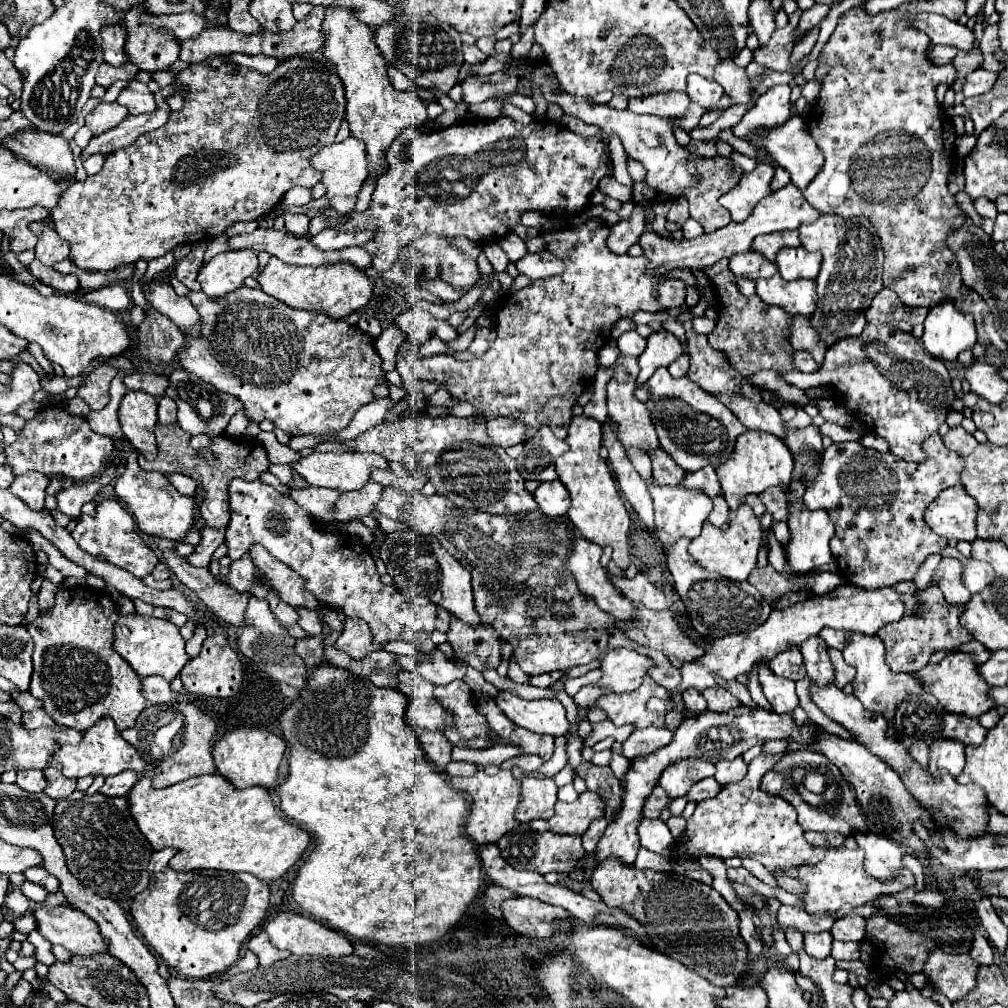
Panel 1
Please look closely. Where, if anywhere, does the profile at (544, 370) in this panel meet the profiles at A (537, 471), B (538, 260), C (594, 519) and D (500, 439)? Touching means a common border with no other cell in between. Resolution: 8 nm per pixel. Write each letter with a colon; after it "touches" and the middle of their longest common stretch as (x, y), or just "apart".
A: touches (550, 431)
B: touches (553, 273)
C: touches (567, 427)
D: touches (510, 419)

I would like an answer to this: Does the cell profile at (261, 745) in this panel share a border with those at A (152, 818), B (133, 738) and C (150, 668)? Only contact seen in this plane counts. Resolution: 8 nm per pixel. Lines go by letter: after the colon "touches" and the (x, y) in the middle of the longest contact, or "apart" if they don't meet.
A: touches (240, 788)
B: touches (212, 756)
C: apart

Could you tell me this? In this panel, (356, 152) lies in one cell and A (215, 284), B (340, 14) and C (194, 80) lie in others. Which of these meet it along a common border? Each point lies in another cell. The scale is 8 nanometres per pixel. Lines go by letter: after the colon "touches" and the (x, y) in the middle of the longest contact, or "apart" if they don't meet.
A: apart
B: touches (365, 152)
C: touches (315, 154)

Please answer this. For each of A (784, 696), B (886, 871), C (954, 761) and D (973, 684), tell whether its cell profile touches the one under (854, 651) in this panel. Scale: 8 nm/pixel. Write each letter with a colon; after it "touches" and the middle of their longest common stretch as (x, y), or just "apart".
A: apart
B: apart
C: touches (948, 739)
D: touches (938, 700)

